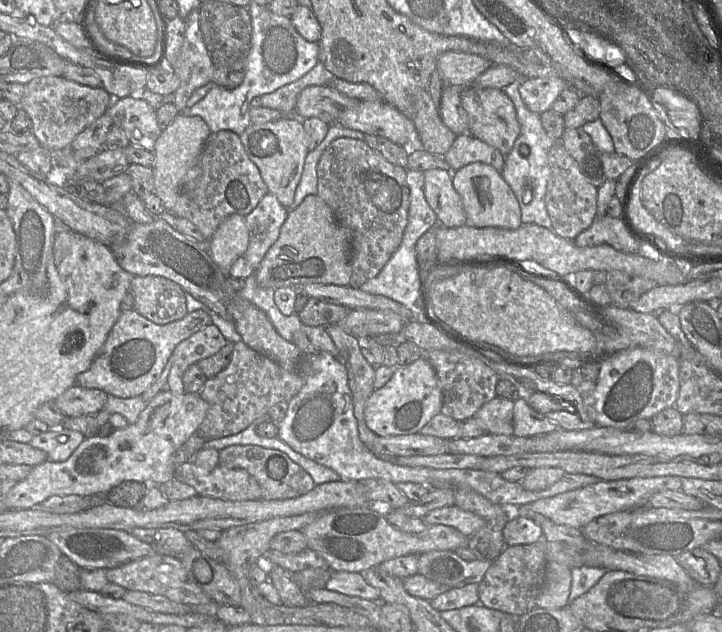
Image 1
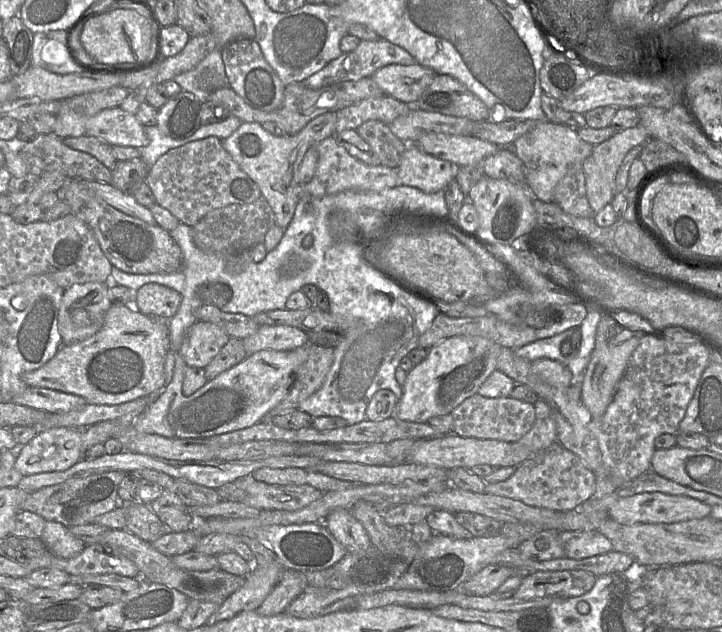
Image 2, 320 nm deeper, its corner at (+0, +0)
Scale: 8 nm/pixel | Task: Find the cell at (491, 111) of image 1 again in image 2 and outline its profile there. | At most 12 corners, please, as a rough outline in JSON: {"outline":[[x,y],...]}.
{"outline":[[547,120],[508,148],[544,202],[594,145]]}

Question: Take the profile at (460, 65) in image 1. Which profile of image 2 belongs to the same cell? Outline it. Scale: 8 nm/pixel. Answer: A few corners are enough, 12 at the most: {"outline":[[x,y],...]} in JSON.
{"outline":[[416,63],[371,77],[385,95],[414,105],[436,75]]}

